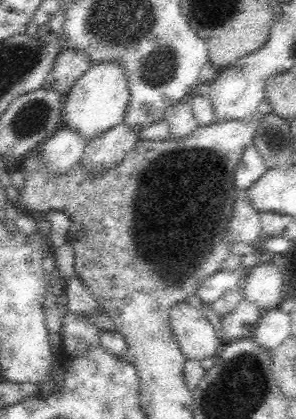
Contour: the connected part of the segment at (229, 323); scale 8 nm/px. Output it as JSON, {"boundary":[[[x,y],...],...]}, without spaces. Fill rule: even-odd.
{"boundary":[[[244,297],[231,312],[220,316],[218,335],[226,341],[254,338],[262,313],[255,303]]]}

